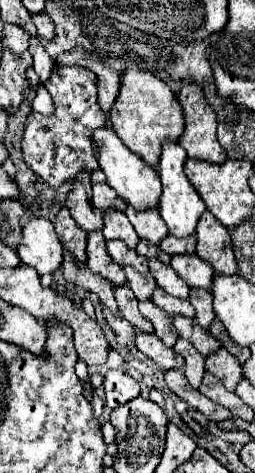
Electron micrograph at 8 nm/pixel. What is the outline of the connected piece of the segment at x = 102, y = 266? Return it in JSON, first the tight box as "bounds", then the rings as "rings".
{"bounds":[88,231,126,285],"rings":[[[92,231],[88,235],[88,267],[92,271],[96,271],[98,275],[110,279],[114,285],[124,285],[126,277],[124,277],[124,269],[112,261],[112,257],[106,251],[106,239],[102,235],[102,231]]]}

